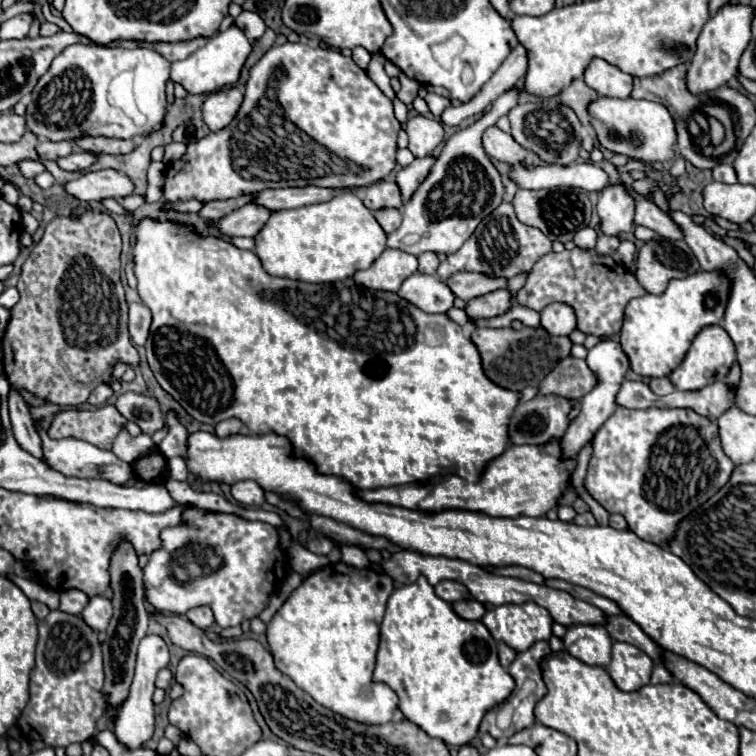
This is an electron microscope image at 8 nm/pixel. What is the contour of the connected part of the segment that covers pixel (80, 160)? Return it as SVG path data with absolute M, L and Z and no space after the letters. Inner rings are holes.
M80 151L80 153L70 153L68 157L62 157L62 159L58 159L56 163L64 169L64 171L84 171L84 169L88 169L92 163L96 161L96 157L92 155L92 153L88 153L88 151Z

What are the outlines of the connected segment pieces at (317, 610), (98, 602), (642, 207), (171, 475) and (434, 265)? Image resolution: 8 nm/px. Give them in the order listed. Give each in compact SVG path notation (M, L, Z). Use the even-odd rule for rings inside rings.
M340 563L322 567L314 571L304 583L286 599L286 603L276 611L272 621L268 623L268 647L274 655L276 667L288 675L302 691L312 695L316 703L344 715L346 719L380 725L392 721L394 711L398 709L398 695L384 683L372 681L374 661L380 639L380 623L384 617L388 595L394 591L394 581L372 569L354 569L346 565L346 583L344 569Z
M92 597L90 603L82 611L82 619L94 629L104 631L112 617L112 603L106 597Z
M636 199L634 205L636 205L636 215L634 215L636 225L644 225L668 239L682 237L682 231L678 229L678 225L672 223L672 219L668 215L664 215L654 203L650 203L646 199Z
M180 457L167 459L167 475L168 479L185 481L189 475L186 462Z
M424 253L418 257L420 265L418 265L418 271L420 273L428 273L428 275L436 275L436 269L438 269L438 257L436 253Z

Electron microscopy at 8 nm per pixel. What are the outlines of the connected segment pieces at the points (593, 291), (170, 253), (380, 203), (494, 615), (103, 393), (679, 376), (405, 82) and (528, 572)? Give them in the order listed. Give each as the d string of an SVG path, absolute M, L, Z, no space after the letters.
M572 249L562 253L548 253L536 261L526 285L518 291L518 303L534 311L542 311L546 305L562 301L574 307L578 317L578 329L586 335L614 337L620 333L624 307L630 299L642 297L646 289L624 267L616 265L610 257L598 257L594 249Z
M142 219L132 227L132 237L136 245L132 247L134 275L138 279L138 295L142 303L152 311L152 327L150 337L146 341L146 357L148 365L164 391L168 391L188 415L192 415L200 423L216 425L226 417L238 417L250 433L278 433L286 435L294 445L294 453L300 455L304 451L322 471L340 475L352 481L358 489L380 489L380 487L398 487L408 483L428 483L440 475L458 475L470 483L480 481L484 467L502 455L510 447L508 439L508 423L512 411L520 403L520 393L508 391L504 387L496 387L484 371L476 345L464 335L462 327L448 319L446 313L430 315L398 297L396 293L372 291L360 287L354 279L338 281L338 283L298 283L290 279L270 277L254 251L244 251L220 237L202 237L196 233L192 225L174 223L174 221L154 221Z
M396 181L372 183L372 187L364 187L358 195L362 203L372 211L384 209L384 207L394 207L394 209L402 207L402 195Z
M526 601L520 605L498 605L482 617L482 623L496 641L506 643L514 651L526 651L532 643L550 639L554 621L544 607Z
M104 383L102 385L98 385L94 391L90 391L92 395L90 395L90 399L88 399L88 403L90 405L104 405L108 399L110 399L110 396L112 396L112 393L109 393L108 390L106 390L106 386Z
M720 325L704 327L696 335L696 339L692 341L692 347L686 353L684 361L670 373L670 381L680 391L696 391L696 389L702 389L708 383L724 381L726 375L728 375L728 371L730 371L730 367L732 367L732 363L734 363L734 359L736 359L736 349L734 349L732 339L728 337L728 333Z
M403 72L398 76L401 87L396 93L397 98L405 105L412 104L414 98L418 95L419 83L410 79Z
M484 567L484 569L488 569L488 571L494 571L494 573L498 573L498 575L508 575L508 577L518 577L518 579L524 579L524 581L532 581L532 583L538 583L538 585L542 585L542 583L546 583L546 579L540 575L540 573L536 573L536 571L532 571L532 569L526 569L526 567Z

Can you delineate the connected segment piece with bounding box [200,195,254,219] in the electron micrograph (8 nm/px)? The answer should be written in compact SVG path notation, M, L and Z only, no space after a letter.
M242 195L242 197L236 197L236 199L226 199L226 201L208 201L200 215L206 217L206 219L222 219L224 215L248 205L254 201L254 195Z

